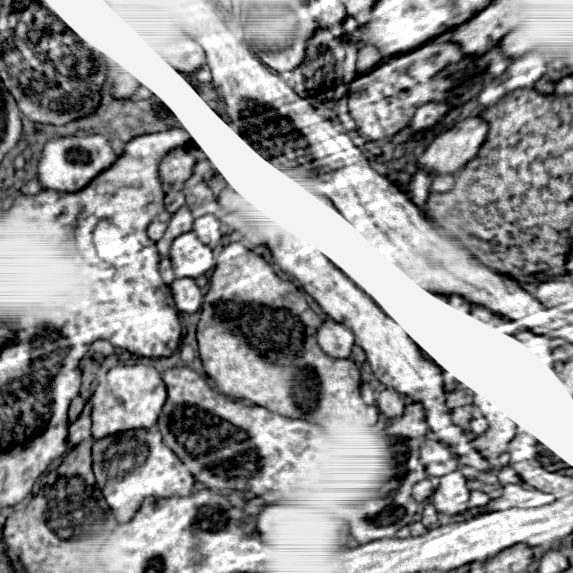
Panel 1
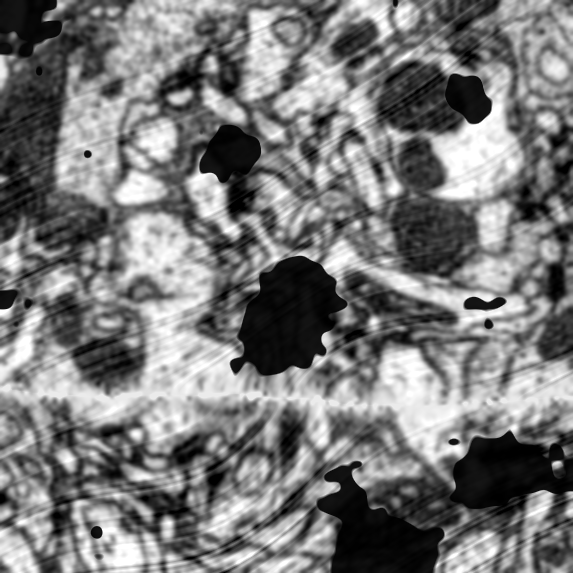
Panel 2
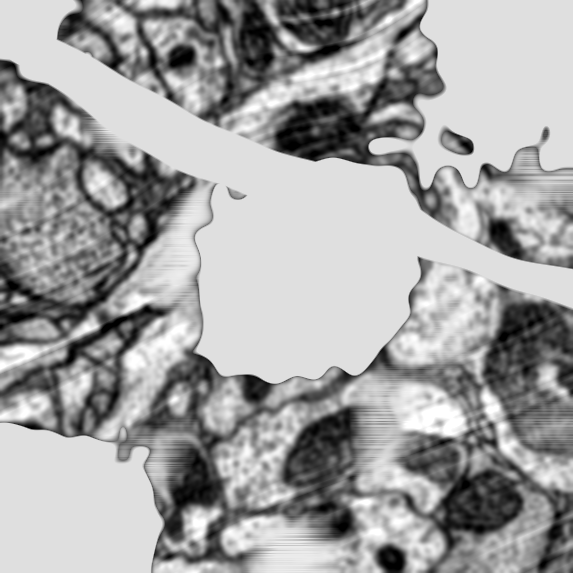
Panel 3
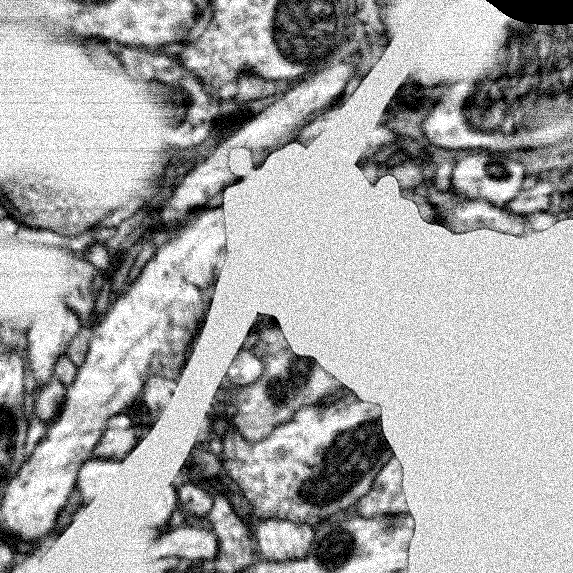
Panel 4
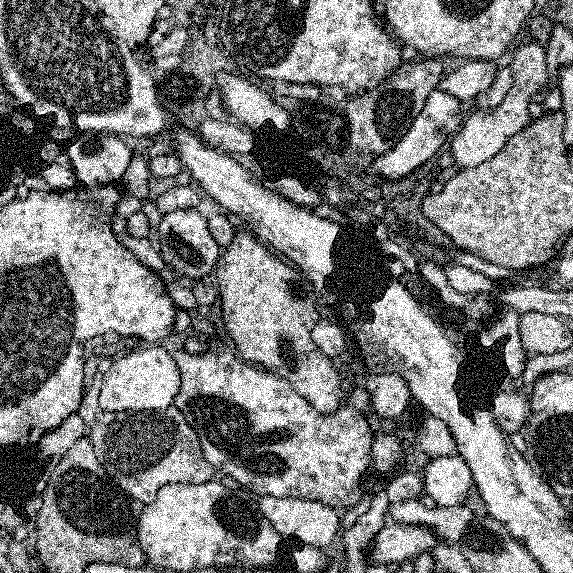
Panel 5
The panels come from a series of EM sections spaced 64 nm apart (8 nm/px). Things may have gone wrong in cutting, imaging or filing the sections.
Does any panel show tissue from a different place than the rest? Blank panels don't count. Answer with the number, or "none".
2

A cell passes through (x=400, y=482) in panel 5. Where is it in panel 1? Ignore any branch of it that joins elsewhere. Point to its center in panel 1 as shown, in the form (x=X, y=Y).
(x=420, y=492)

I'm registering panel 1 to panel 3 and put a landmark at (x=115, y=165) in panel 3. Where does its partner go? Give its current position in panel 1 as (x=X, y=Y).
(x=448, y=124)

